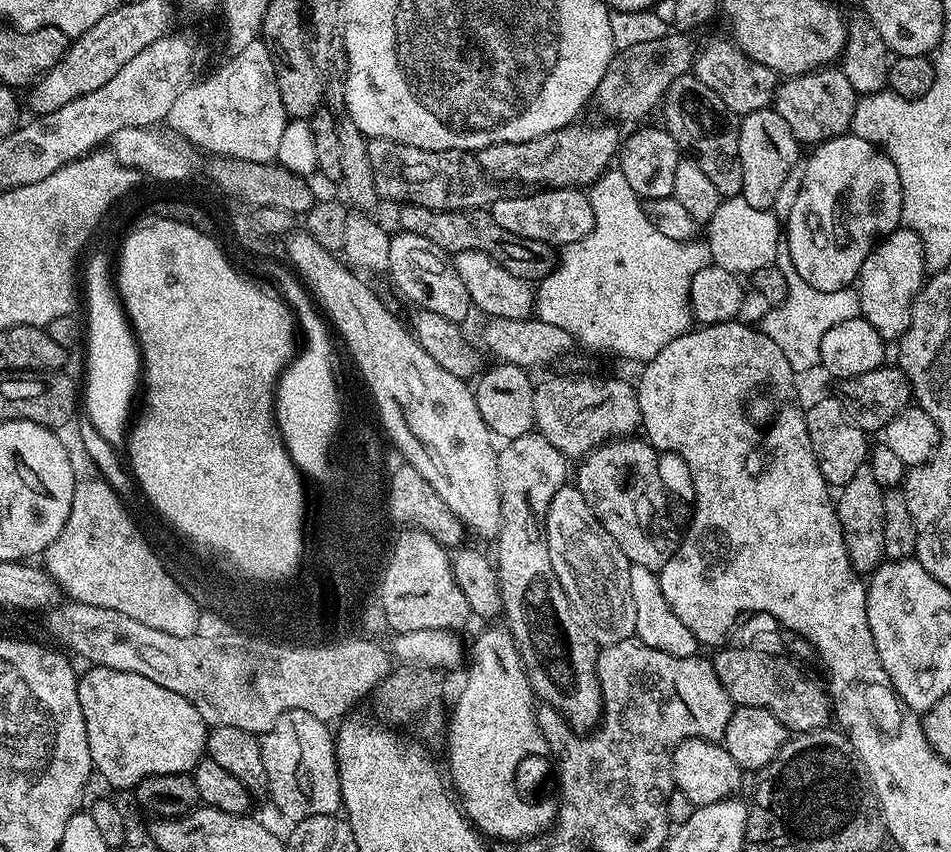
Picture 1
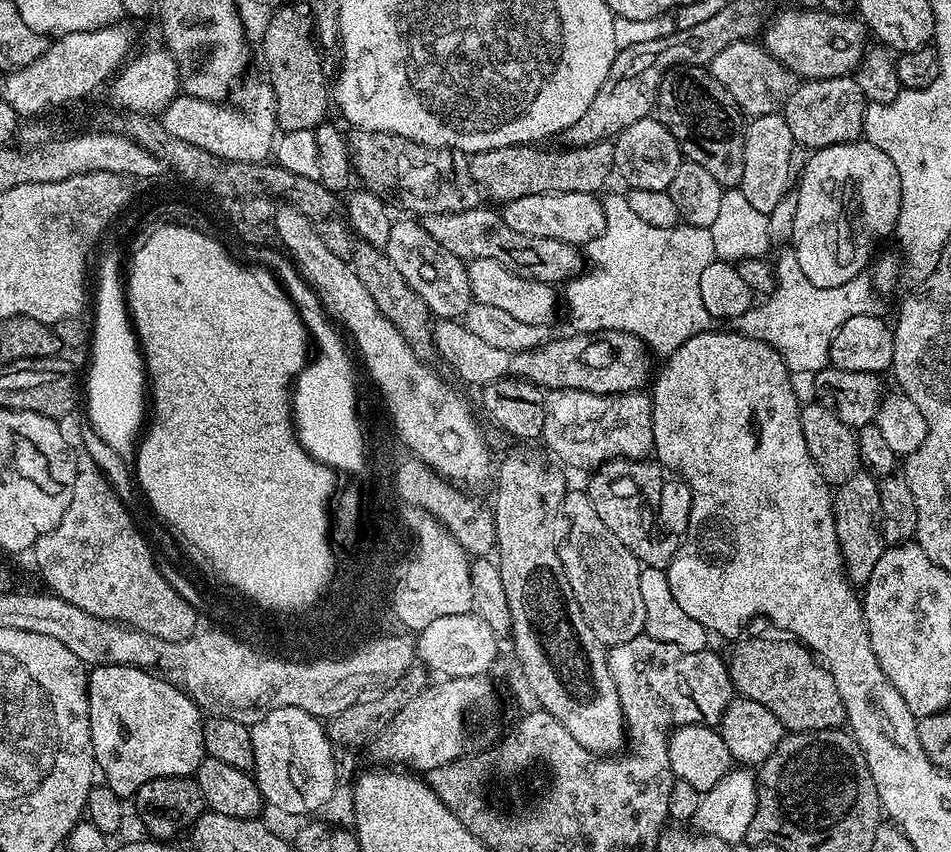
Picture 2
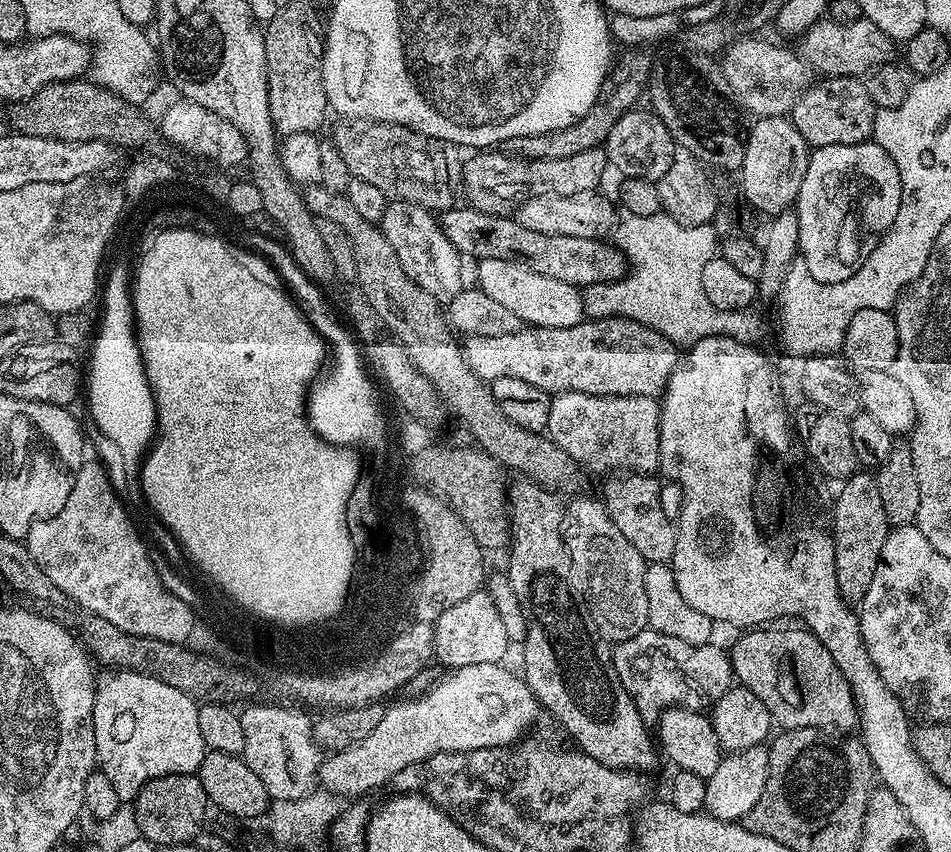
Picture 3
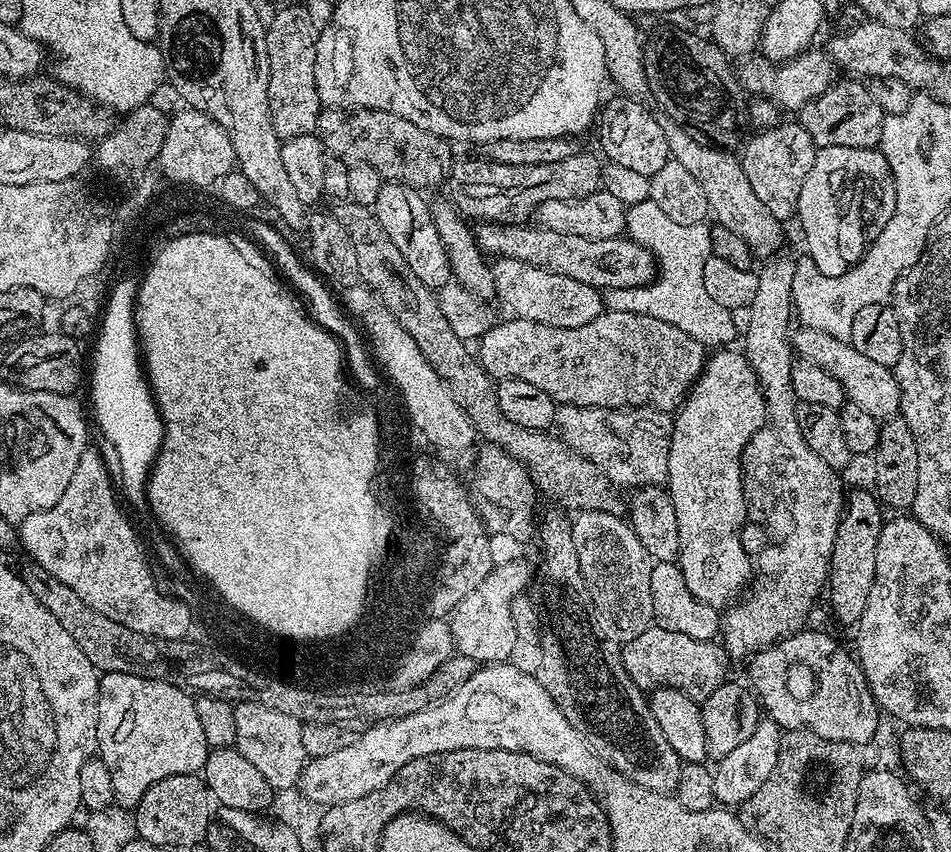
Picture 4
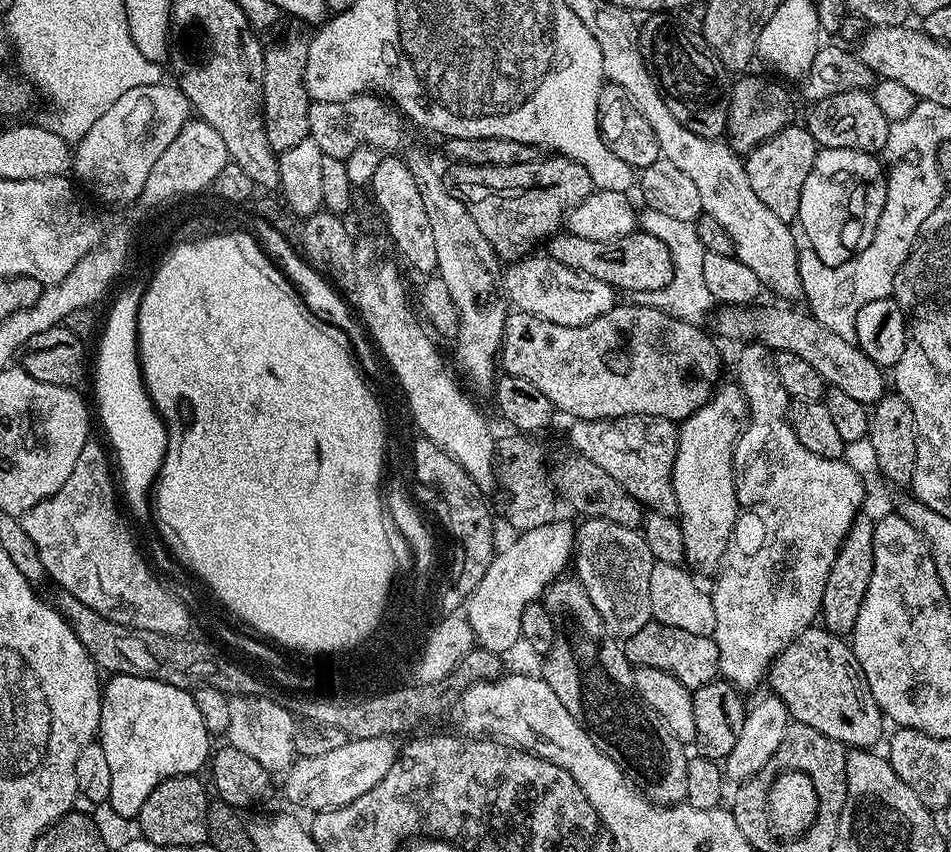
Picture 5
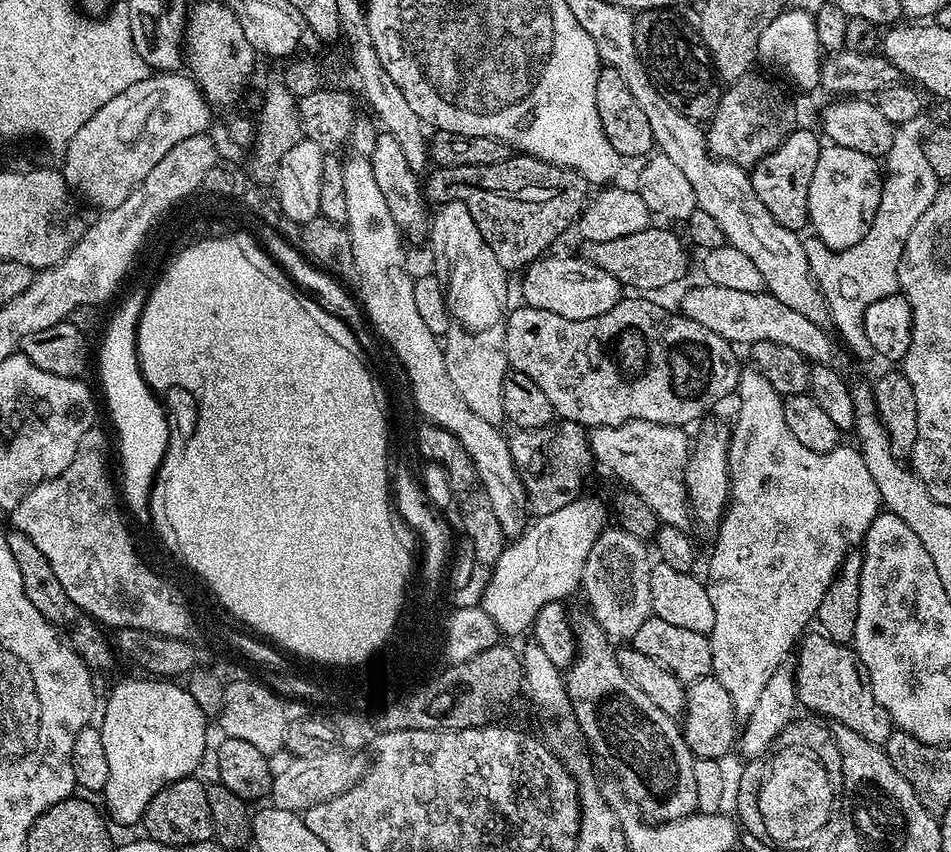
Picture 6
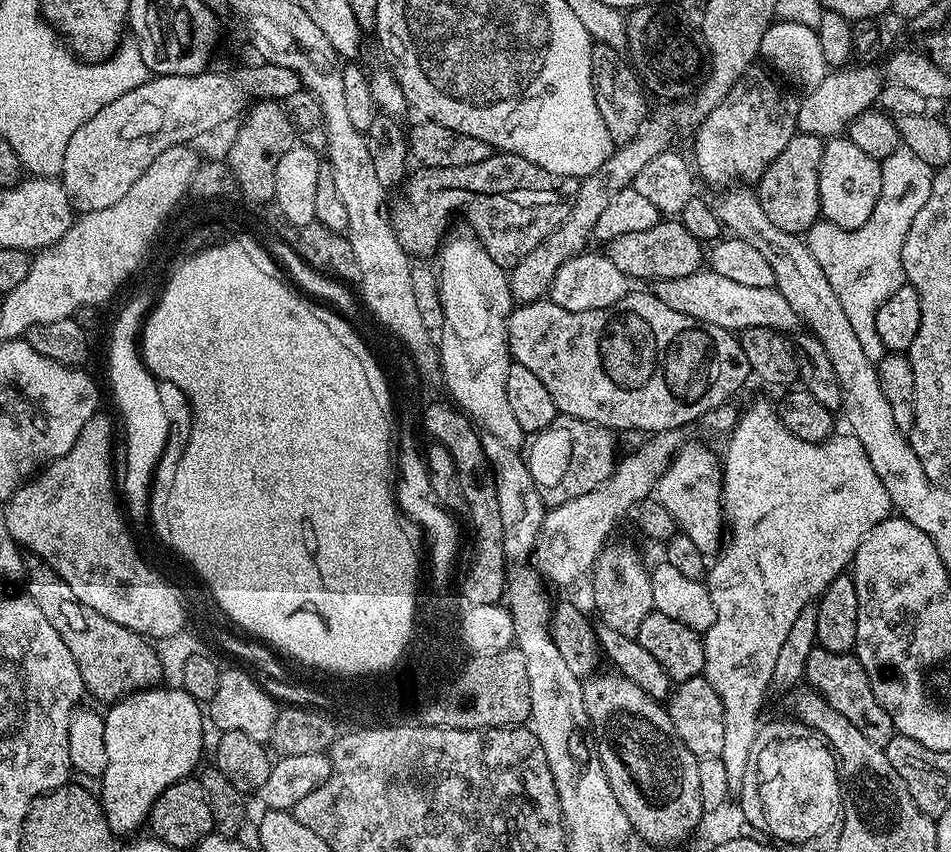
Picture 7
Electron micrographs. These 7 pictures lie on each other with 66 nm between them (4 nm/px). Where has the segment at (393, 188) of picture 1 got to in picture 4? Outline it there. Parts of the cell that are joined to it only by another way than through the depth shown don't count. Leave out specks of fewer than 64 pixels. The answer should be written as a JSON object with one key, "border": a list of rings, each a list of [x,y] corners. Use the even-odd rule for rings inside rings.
{"border":[[[324,108],[318,118],[316,132],[324,143],[325,153],[337,156],[349,166],[366,163],[372,166],[385,181],[411,184],[425,190],[431,184],[443,185],[454,163],[453,145],[442,136],[435,136],[410,122],[373,108]]]}

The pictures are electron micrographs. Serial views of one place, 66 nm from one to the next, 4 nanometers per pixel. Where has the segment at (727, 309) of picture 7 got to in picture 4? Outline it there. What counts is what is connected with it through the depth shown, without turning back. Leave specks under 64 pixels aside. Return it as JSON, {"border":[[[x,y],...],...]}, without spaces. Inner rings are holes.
{"border":[[[800,326],[797,329],[790,336],[793,353],[801,360],[814,362],[814,366],[822,366],[826,374],[838,380],[844,388],[845,397],[855,406],[860,406],[879,422],[895,417],[901,411],[900,384],[896,381],[893,369],[866,358],[866,354],[858,354],[858,350],[854,350],[852,343],[847,340],[839,340],[813,328]]]}

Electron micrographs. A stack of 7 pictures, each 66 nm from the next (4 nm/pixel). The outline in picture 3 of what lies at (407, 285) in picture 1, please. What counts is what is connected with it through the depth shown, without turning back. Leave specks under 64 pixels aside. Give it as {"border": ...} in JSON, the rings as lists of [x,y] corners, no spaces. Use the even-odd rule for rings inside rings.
{"border":[[[392,200],[387,205],[379,226],[386,234],[386,242],[394,246],[394,254],[398,254],[402,270],[406,270],[406,274],[410,274],[410,278],[414,278],[414,282],[422,286],[422,290],[426,290],[426,294],[434,294],[436,300],[447,302],[465,287],[465,261],[450,238],[446,238],[446,234],[440,229],[439,219],[429,209],[405,200]]]}

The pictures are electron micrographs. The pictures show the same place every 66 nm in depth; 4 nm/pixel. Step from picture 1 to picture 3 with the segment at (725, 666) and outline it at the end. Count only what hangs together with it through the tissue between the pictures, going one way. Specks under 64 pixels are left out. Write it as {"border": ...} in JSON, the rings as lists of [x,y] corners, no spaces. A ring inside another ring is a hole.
{"border":[[[772,626],[769,632],[760,632],[764,630],[748,630],[740,636],[736,641],[733,642],[732,648],[730,647],[730,657],[732,661],[732,670],[735,679],[739,681],[743,687],[750,690],[750,694],[755,694],[758,699],[761,700],[762,706],[766,706],[766,710],[770,710],[773,721],[781,729],[787,730],[789,728],[817,728],[819,732],[827,732],[829,734],[848,734],[848,732],[857,727],[858,721],[860,719],[860,712],[856,708],[856,699],[852,693],[852,688],[846,682],[846,678],[842,674],[842,670],[838,670],[838,666],[834,662],[834,658],[830,658],[830,654],[826,650],[826,646],[822,646],[822,642],[818,642],[818,638],[813,632],[808,631],[807,628],[803,626],[796,626],[797,628],[776,628],[780,626]]]}

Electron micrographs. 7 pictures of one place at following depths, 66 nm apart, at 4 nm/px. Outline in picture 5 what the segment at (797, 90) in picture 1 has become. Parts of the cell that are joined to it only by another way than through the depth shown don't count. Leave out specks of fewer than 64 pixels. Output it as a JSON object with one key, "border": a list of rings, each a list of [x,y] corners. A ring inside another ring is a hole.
{"border":[[[846,90],[830,98],[822,98],[811,105],[806,127],[820,148],[858,150],[873,154],[883,153],[886,138],[890,138],[890,122],[874,102],[871,91]]]}

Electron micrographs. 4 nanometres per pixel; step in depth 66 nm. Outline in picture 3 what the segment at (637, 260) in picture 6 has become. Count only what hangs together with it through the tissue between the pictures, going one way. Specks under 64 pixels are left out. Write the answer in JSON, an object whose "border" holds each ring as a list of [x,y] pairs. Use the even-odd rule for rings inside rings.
{"border":[[[453,206],[439,213],[440,229],[450,238],[461,257],[473,256],[479,262],[486,258],[502,258],[530,266],[538,274],[570,282],[581,290],[591,284],[609,284],[621,280],[629,267],[623,252],[615,243],[594,238],[570,238],[567,234],[538,234],[538,230],[526,230],[511,215],[497,214],[471,206]]]}

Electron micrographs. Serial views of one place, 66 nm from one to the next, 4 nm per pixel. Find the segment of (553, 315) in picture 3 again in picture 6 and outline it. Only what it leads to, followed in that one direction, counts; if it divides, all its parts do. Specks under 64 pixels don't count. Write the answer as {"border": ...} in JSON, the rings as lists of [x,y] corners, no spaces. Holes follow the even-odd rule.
{"border":[[[580,254],[548,256],[545,260],[544,257],[537,258],[523,269],[522,276],[524,281],[520,284],[520,292],[524,295],[523,303],[529,308],[550,310],[550,314],[562,314],[562,318],[598,318],[598,314],[614,310],[622,299],[622,285],[618,278],[614,278],[614,274],[606,274],[602,266],[594,266]]]}

